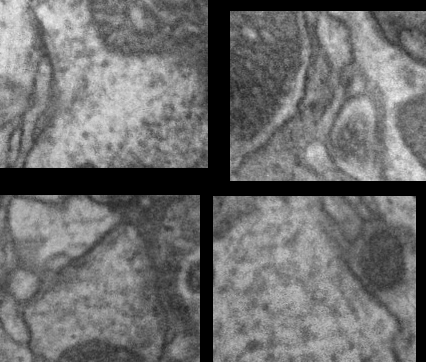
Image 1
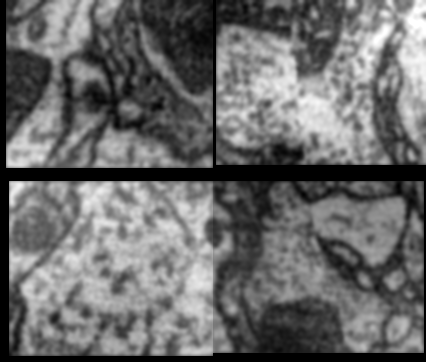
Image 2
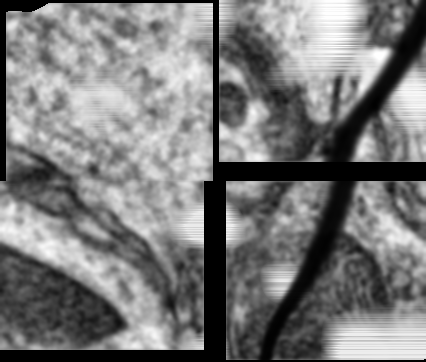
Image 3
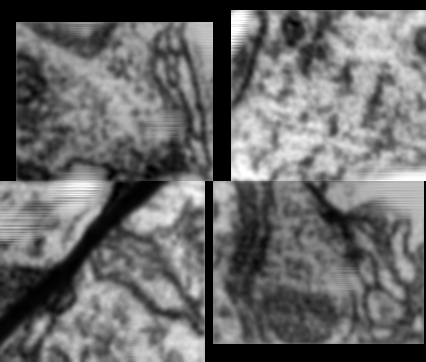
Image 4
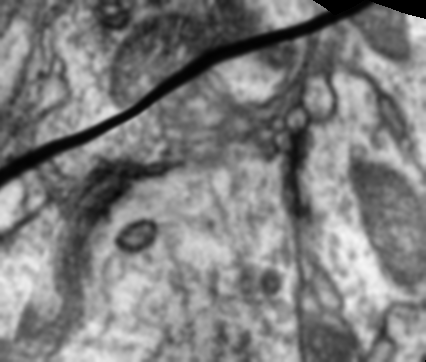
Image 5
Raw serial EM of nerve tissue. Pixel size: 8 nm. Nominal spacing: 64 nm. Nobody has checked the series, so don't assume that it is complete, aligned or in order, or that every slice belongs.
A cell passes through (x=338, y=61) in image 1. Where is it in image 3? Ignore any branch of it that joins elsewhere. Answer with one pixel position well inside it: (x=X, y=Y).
(x=187, y=342)

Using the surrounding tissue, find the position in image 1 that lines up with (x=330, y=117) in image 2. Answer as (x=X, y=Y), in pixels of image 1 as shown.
(x=97, y=100)

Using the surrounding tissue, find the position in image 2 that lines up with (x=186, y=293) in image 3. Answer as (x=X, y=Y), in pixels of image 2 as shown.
(x=121, y=66)

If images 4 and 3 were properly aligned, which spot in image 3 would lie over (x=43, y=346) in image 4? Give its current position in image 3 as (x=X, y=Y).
(x=86, y=204)

